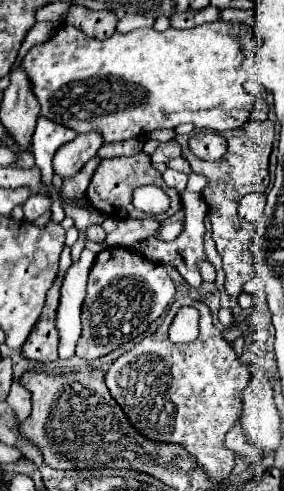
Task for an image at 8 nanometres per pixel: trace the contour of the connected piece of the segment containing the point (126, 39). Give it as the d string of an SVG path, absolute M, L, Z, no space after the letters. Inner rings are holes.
M216 20L216 22L210 22L210 24L202 24L202 26L194 26L194 28L188 28L188 30L176 30L176 28L168 28L166 32L158 32L154 28L142 28L142 30L132 30L128 34L118 34L114 32L110 38L106 40L96 40L96 38L88 38L84 36L78 28L74 26L60 26L46 42L42 44L36 44L28 50L28 54L24 56L24 70L28 72L28 76L32 78L32 86L34 86L34 94L38 96L40 100L40 106L42 106L42 116L58 122L58 124L64 124L76 132L88 132L88 130L98 130L102 136L104 136L104 142L120 142L120 140L128 140L128 138L136 138L142 134L148 134L156 128L176 128L180 124L194 124L196 128L210 128L210 130L232 130L232 128L240 128L248 116L250 116L250 110L254 106L250 94L246 94L244 90L244 82L246 82L248 75L246 73L246 63L250 61L250 56L254 55L252 52L258 50L258 38L252 30L252 26L248 24L240 24L240 22L222 22L222 20Z

